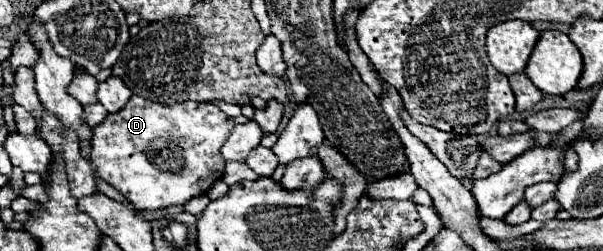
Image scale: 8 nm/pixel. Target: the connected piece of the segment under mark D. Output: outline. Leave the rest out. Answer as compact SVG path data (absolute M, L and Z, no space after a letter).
M133 95L133 97L127 101L127 105L125 105L119 113L107 115L101 125L93 127L91 163L97 167L99 177L105 179L109 185L113 185L137 211L157 211L157 209L165 209L165 207L171 207L171 205L185 205L189 199L207 193L215 181L223 179L223 173L225 173L225 159L223 159L223 155L221 155L221 147L223 147L223 143L227 141L231 129L233 129L233 125L227 121L227 115L225 115L221 109L217 109L213 103L197 103L197 101L193 103L193 101L187 101L187 103L175 103L175 105L159 105L159 103L155 103L155 101L149 101L149 99L143 99L143 97Z

